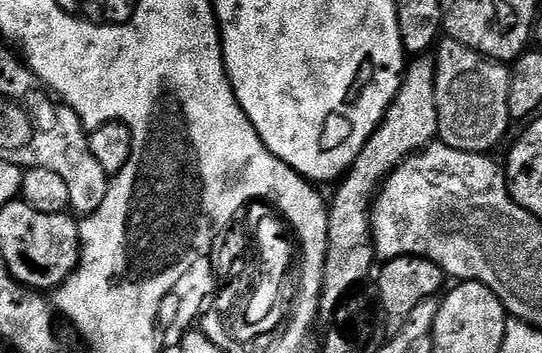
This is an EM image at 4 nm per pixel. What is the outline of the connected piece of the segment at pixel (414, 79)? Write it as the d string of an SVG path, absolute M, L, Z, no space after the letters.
M416 57L407 64L404 80L390 105L390 109L384 114L384 119L378 125L378 129L362 145L362 153L352 163L352 168L347 175L339 180L335 188L336 196L330 199L328 208L328 248L326 249L326 261L324 262L324 281L322 284L323 302L336 305L341 302L353 290L352 287L359 279L368 275L368 270L374 264L374 252L372 250L372 205L380 190L381 183L388 178L388 174L400 163L405 163L409 157L418 151L424 150L429 143L439 136L438 109L434 97L434 81L436 79L436 64L431 58Z

